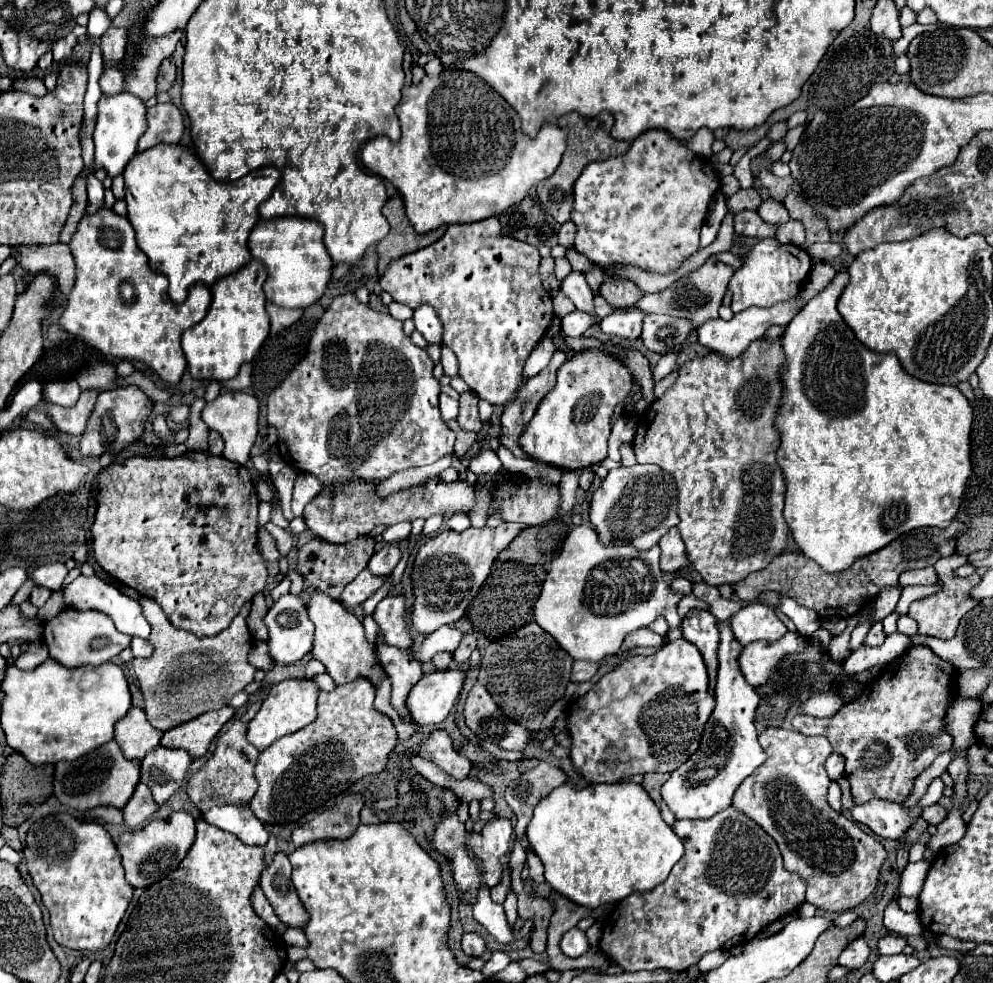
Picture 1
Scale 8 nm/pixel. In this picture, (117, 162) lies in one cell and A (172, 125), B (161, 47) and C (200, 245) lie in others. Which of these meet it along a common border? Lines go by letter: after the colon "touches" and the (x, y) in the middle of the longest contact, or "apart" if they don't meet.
A: touches (144, 131)
B: touches (134, 94)
C: touches (128, 162)

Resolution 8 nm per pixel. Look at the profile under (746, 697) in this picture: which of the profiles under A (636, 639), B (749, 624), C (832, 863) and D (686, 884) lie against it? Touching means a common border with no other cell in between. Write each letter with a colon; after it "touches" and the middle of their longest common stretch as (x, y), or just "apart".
A: apart
B: touches (732, 634)
C: touches (753, 770)
D: touches (704, 819)

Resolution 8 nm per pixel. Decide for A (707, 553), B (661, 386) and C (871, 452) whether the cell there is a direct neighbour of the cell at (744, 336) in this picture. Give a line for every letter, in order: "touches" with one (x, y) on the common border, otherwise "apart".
A: touches (739, 354)
B: apart
C: touches (795, 316)

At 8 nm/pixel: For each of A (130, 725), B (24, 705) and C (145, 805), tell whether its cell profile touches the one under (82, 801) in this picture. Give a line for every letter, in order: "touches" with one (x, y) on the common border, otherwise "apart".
A: touches (123, 754)
B: touches (83, 754)
C: touches (131, 796)

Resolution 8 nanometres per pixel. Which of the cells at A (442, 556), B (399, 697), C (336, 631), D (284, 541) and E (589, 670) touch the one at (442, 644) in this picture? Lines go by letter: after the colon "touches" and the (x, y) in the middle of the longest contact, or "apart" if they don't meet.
A: touches (439, 628)
B: touches (414, 658)
C: apart
D: apart
E: apart

